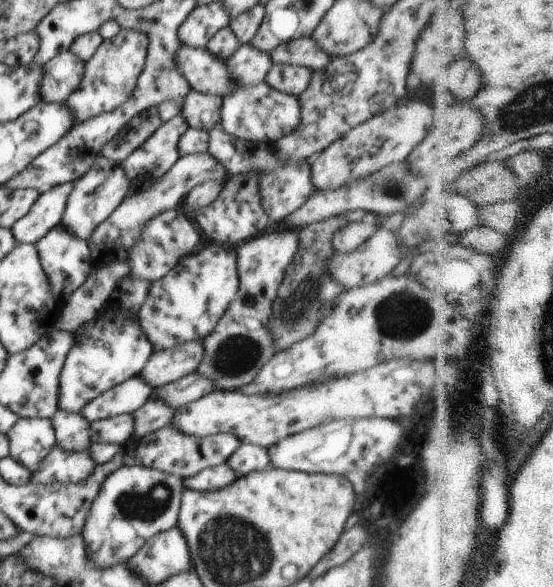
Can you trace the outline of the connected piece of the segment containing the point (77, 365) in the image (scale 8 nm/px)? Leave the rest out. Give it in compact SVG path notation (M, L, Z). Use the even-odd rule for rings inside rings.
M113 311L113 331L111 313L99 315L93 323L87 323L75 331L75 347L71 347L71 353L67 355L59 375L57 409L67 413L80 413L99 394L139 375L153 352L153 345L129 311Z

